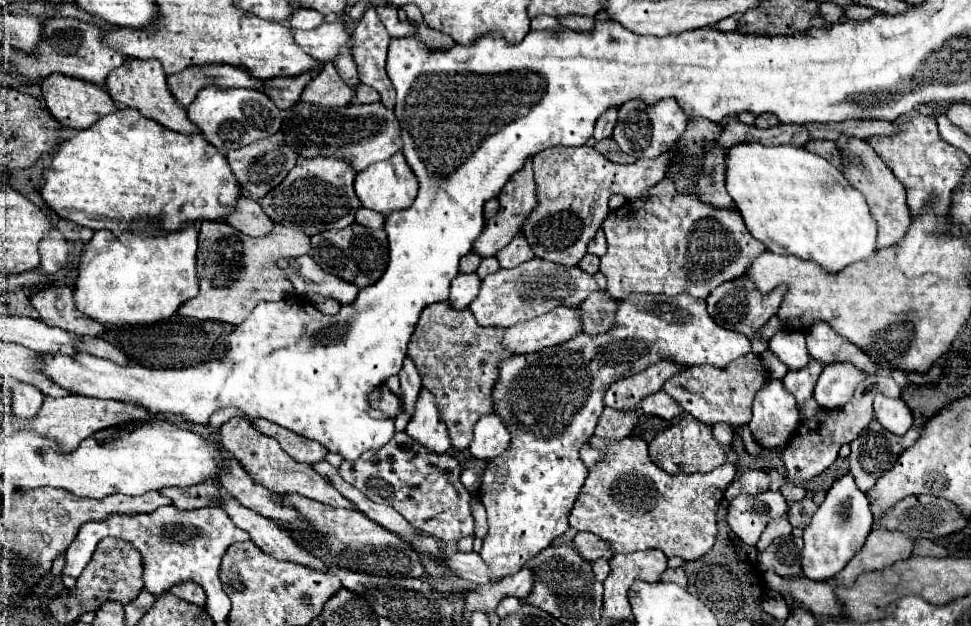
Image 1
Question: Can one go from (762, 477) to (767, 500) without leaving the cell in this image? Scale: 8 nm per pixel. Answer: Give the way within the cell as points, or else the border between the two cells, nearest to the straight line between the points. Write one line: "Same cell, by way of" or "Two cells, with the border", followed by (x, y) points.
Two cells, with the border (729, 502), (732, 501), (732, 499), (735, 499), (738, 495), (755, 495), (756, 493), (761, 493), (762, 491), (768, 490), (770, 488)

